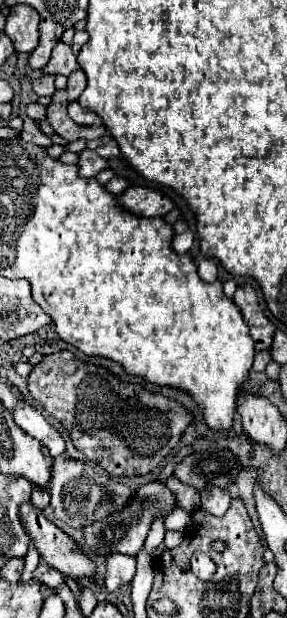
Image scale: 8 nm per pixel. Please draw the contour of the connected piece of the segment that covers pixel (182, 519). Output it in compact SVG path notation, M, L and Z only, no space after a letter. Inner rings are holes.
M175 509L173 513L169 513L167 517L165 517L165 531L173 531L173 529L177 529L177 531L185 531L187 529L187 525L189 525L189 513L187 511L183 511L183 509Z

